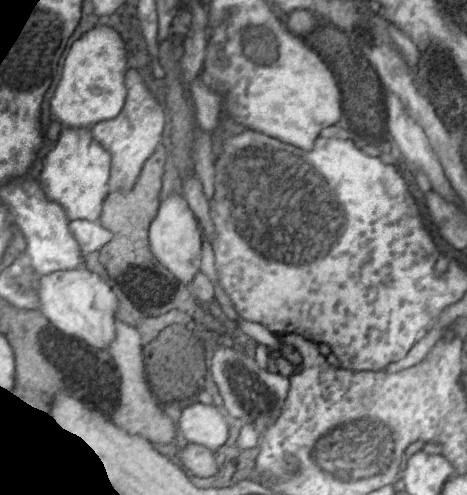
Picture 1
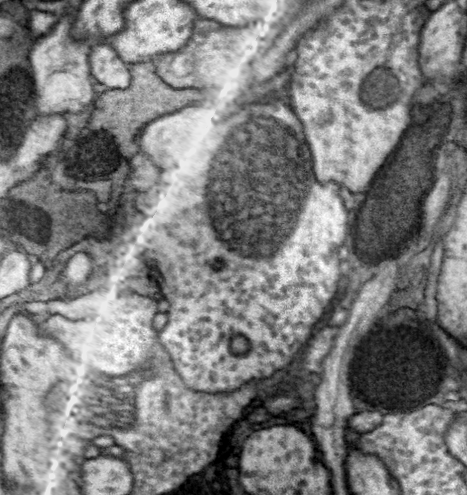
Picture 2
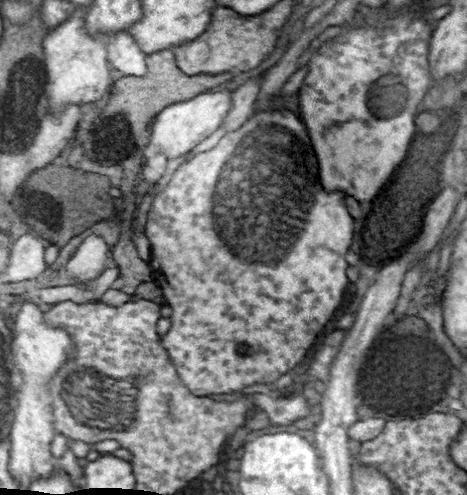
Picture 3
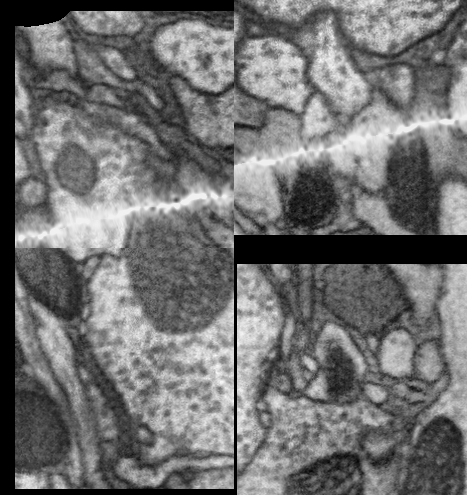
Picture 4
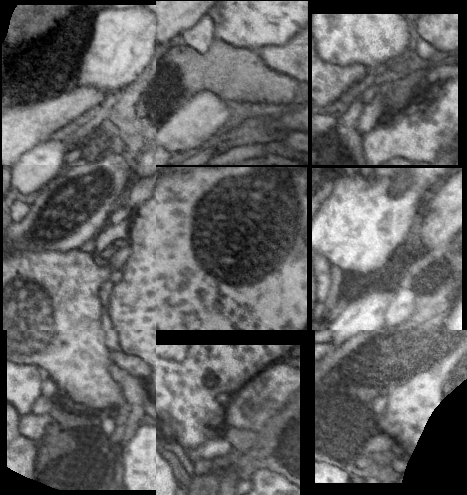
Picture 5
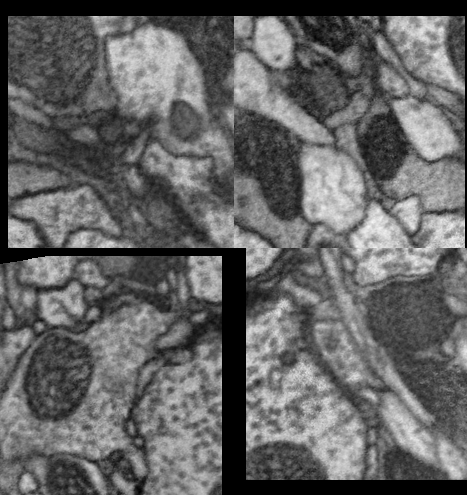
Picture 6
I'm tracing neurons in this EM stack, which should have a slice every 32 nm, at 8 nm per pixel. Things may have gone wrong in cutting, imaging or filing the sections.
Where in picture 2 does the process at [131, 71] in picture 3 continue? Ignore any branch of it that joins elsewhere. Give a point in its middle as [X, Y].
[104, 66]

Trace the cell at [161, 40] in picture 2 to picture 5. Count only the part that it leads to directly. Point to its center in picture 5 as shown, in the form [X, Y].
[251, 13]

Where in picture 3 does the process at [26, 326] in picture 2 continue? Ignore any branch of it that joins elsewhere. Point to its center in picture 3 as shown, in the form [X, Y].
[39, 351]

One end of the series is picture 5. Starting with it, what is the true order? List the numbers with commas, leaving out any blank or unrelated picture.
5, 6, 1, 4, 3, 2

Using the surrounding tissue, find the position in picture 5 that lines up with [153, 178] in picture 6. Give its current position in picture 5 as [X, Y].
[381, 127]

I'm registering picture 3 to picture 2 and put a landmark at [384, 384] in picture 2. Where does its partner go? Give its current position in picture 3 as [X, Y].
[387, 391]

